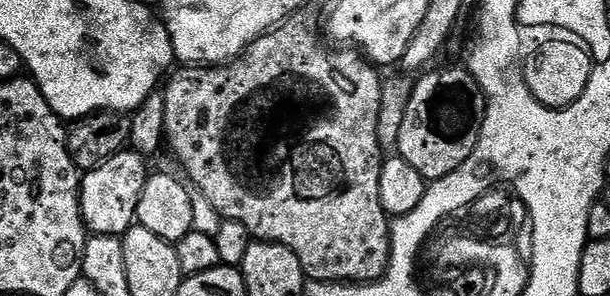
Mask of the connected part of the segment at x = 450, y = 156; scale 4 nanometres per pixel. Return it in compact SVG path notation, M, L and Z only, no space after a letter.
M437 68L417 77L396 147L397 155L428 182L453 176L470 157L482 129L482 115L486 113L486 96L469 70Z

